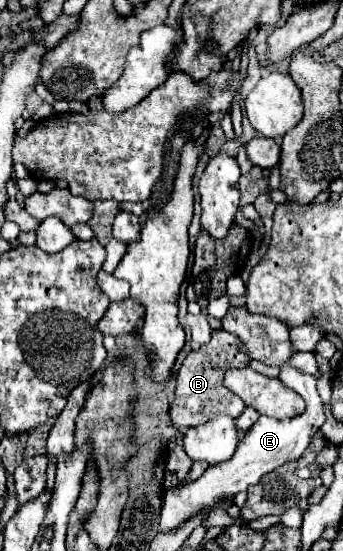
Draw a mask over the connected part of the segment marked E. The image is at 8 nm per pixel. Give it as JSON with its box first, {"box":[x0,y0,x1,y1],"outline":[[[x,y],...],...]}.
{"box":[159,363,325,531],"outline":[[[287,363],[281,367],[279,379],[283,385],[291,387],[297,391],[303,401],[305,401],[305,411],[303,415],[295,419],[285,419],[285,421],[265,421],[259,419],[239,441],[239,449],[235,449],[235,455],[219,465],[211,465],[199,479],[195,481],[185,481],[183,485],[171,487],[163,495],[163,509],[161,509],[161,519],[159,519],[159,529],[161,531],[175,531],[181,525],[185,525],[191,517],[195,517],[201,511],[213,509],[219,503],[227,501],[229,497],[235,497],[241,491],[247,491],[249,485],[257,485],[259,479],[277,469],[279,465],[293,461],[303,455],[303,451],[309,447],[311,437],[319,431],[319,427],[325,423],[325,413],[323,413],[323,401],[317,393],[317,379],[307,373],[299,373],[297,369],[291,369]]]}

